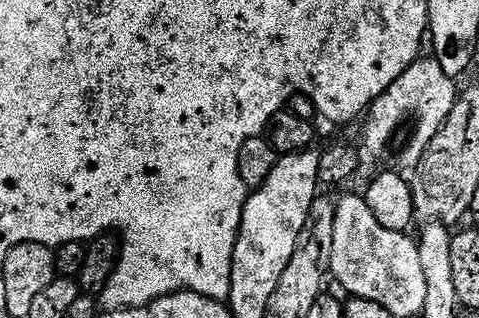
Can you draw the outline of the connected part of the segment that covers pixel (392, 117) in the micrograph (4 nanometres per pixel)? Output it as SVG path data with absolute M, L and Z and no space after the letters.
M420 57L376 100L365 116L366 147L374 155L382 155L397 137L398 131L410 130L410 151L421 156L440 133L458 103L460 87L456 79L444 71L438 58Z

